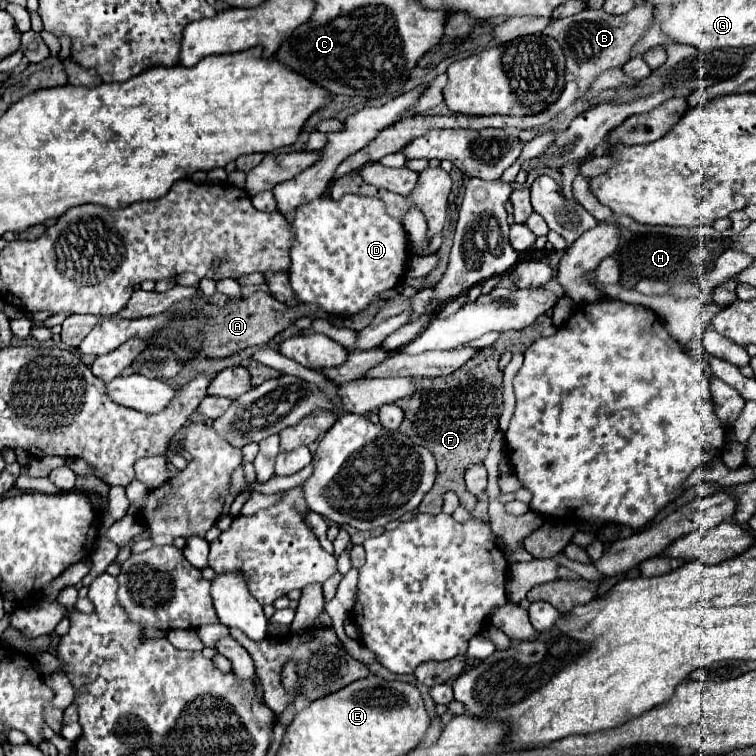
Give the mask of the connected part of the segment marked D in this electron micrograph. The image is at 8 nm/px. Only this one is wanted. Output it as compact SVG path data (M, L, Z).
M345 194L341 200L321 196L309 204L301 204L291 220L293 244L291 244L291 266L289 280L299 302L317 304L327 314L359 314L383 292L395 288L405 272L409 260L407 232L403 224L387 214L385 202L377 196L355 196Z

